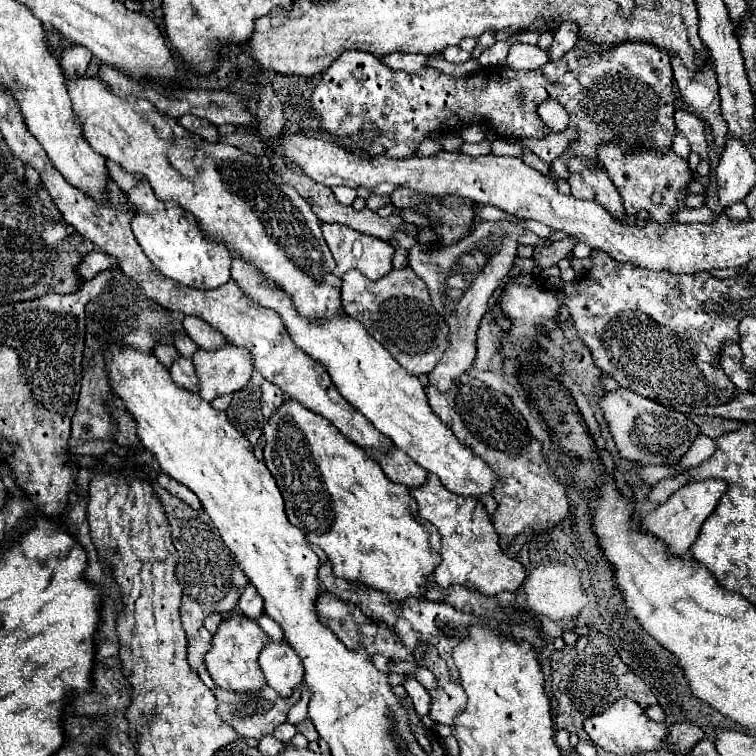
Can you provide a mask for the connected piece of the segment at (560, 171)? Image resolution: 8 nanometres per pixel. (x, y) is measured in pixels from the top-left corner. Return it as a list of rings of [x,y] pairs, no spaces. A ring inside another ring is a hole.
[[[564,152],[556,158],[556,162],[550,164],[552,168],[552,174],[554,178],[562,178],[562,180],[568,180],[568,168],[564,168]]]

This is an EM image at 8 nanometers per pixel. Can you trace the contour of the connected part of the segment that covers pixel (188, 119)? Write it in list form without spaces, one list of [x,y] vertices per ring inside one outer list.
[[[182,116],[180,118],[180,124],[192,132],[192,134],[198,134],[202,138],[206,138],[208,142],[216,142],[218,140],[218,128],[214,124],[210,124],[208,120],[204,118],[194,118],[194,116]]]

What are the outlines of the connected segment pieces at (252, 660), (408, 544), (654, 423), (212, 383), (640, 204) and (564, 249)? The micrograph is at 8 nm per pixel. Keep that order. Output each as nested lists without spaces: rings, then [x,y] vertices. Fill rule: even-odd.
[[[232,612],[230,618],[222,620],[218,626],[214,638],[212,638],[212,648],[204,656],[206,670],[210,678],[224,690],[236,690],[236,692],[248,692],[248,690],[260,690],[266,686],[264,674],[258,664],[258,654],[260,648],[268,642],[266,632],[250,618],[246,618],[240,612]]]
[[[286,400],[282,404],[276,416],[266,422],[264,434],[264,464],[282,492],[286,516],[304,532],[310,544],[316,544],[326,552],[334,574],[364,584],[366,588],[380,590],[392,596],[392,600],[424,598],[432,572],[436,570],[436,564],[440,564],[440,532],[436,532],[436,526],[428,520],[418,516],[416,500],[408,494],[408,488],[388,480],[380,464],[372,460],[364,448],[346,440],[334,424],[304,410],[296,400]]]
[[[628,388],[606,392],[600,398],[600,408],[608,422],[608,430],[616,442],[620,456],[632,462],[662,464],[668,458],[682,458],[696,440],[696,436],[700,434],[696,424],[686,414],[670,410]]]
[[[226,344],[220,350],[196,350],[192,362],[200,380],[198,396],[212,402],[222,394],[232,394],[244,388],[252,376],[252,362],[244,348]]]
[[[602,144],[598,148],[598,158],[618,188],[628,216],[636,216],[640,210],[646,210],[654,222],[672,222],[674,216],[684,208],[682,202],[686,198],[686,186],[692,182],[692,170],[688,162],[678,158],[672,150],[668,154],[644,150],[626,156],[616,144]]]
[[[570,236],[570,238],[566,238],[566,240],[554,242],[554,244],[550,244],[550,246],[536,248],[532,260],[534,260],[540,268],[550,268],[550,266],[558,264],[562,258],[566,258],[566,254],[572,252],[572,248],[574,248],[576,244],[578,244],[578,240]]]

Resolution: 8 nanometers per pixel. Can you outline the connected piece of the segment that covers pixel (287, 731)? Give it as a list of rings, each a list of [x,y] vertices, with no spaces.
[[[284,722],[284,724],[280,724],[276,730],[274,730],[274,736],[278,738],[278,740],[282,740],[282,742],[290,742],[294,736],[298,734],[298,730],[296,730],[296,726],[294,724],[288,724],[288,722]]]

